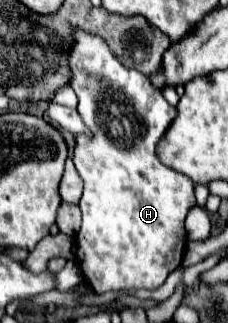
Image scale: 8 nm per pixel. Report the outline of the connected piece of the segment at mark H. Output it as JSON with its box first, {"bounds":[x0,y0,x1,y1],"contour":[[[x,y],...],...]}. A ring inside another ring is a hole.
{"bounds":[71,30,195,294],"contour":[[[75,30],[75,46],[73,46],[73,52],[71,52],[71,68],[73,68],[73,80],[71,80],[71,88],[75,90],[77,98],[79,98],[79,104],[77,104],[77,110],[83,118],[83,122],[93,130],[93,138],[85,138],[85,136],[79,136],[77,138],[77,144],[75,144],[75,156],[73,156],[73,162],[75,162],[75,168],[77,172],[81,174],[81,178],[85,180],[85,192],[83,192],[83,198],[79,202],[79,208],[83,212],[83,224],[81,224],[81,230],[79,230],[79,238],[77,240],[77,260],[79,260],[79,266],[81,266],[81,272],[83,272],[83,278],[85,282],[97,292],[97,294],[103,294],[103,292],[117,292],[117,290],[127,290],[127,288],[147,288],[147,290],[155,290],[159,288],[165,278],[169,276],[169,272],[173,272],[175,268],[179,268],[181,260],[183,260],[183,252],[185,252],[185,244],[187,244],[187,232],[185,232],[185,216],[187,216],[187,210],[195,204],[195,182],[191,178],[187,178],[185,174],[179,174],[175,168],[169,168],[165,166],[157,154],[155,154],[155,144],[159,142],[161,134],[167,130],[169,122],[173,122],[175,118],[175,108],[169,106],[169,102],[163,98],[161,90],[155,90],[153,86],[149,86],[149,78],[137,70],[129,70],[125,66],[121,66],[117,62],[117,58],[111,54],[111,50],[105,46],[103,40],[99,40],[99,36],[93,36],[93,34],[87,34],[87,32],[81,32],[81,30]]]}

